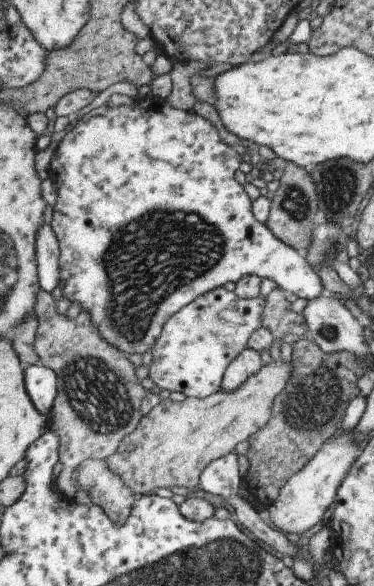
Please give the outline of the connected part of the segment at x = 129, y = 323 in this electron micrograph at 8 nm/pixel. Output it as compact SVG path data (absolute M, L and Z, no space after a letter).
M151 96L131 106L108 107L106 104L85 114L76 126L60 142L57 153L52 158L51 177L59 188L59 199L54 208L52 225L61 242L61 277L59 295L66 296L71 304L79 304L83 310L90 311L91 322L102 336L129 355L137 352L146 354L153 350L164 334L169 320L185 306L205 294L226 286L228 282L239 283L250 275L274 280L282 289L290 290L309 301L317 299L326 289L323 288L320 274L308 264L304 254L286 244L277 234L256 215L253 209L255 201L246 187L236 180L236 172L242 166L242 150L231 148L220 138L214 124L195 113L194 110L172 108L162 98Z

